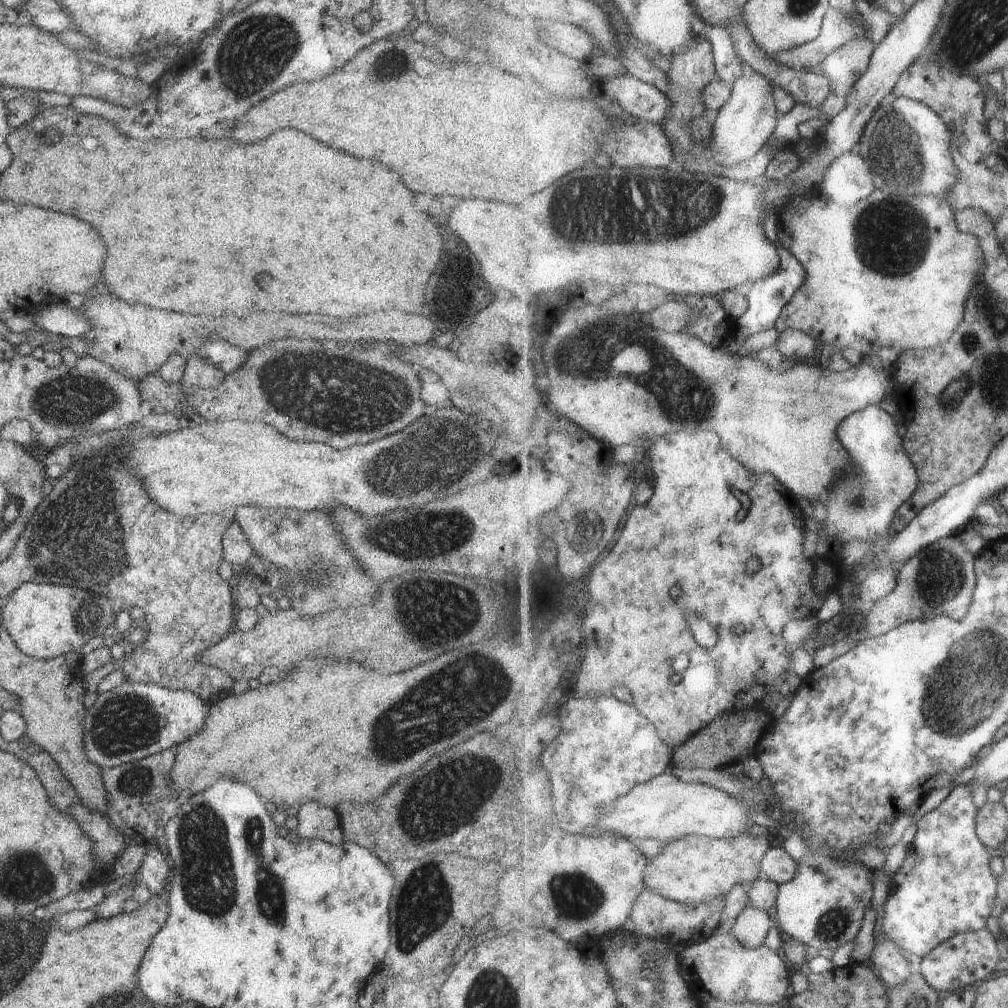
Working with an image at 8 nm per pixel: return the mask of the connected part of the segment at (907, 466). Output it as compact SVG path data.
M880 403L852 414L840 425L838 434L853 459L854 468L828 494L830 498L826 498L827 504L822 509L828 508L828 516L820 512L820 516L828 518L822 524L826 524L832 538L832 550L842 552L846 544L856 540L874 544L882 536L885 539L894 524L894 514L916 494L920 475L898 430L895 416Z

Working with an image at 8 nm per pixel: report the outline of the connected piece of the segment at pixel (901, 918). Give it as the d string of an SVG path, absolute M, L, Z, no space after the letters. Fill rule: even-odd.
M970 783L958 785L937 809L920 819L914 848L911 847L904 865L892 878L891 893L885 906L883 932L902 950L911 952L916 962L938 950L956 934L985 929L997 908L1000 878L992 872L990 863L993 856L986 850L987 846L978 834L980 809L976 806L974 791Z

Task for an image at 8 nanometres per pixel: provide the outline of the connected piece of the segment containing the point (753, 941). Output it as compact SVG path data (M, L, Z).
M751 904L745 908L734 926L734 936L743 942L746 948L762 948L772 926L777 923L766 910L760 910Z

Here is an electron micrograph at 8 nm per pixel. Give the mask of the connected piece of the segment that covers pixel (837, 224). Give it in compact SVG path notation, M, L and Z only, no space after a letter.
M821 187L809 192L808 196L804 196L802 193L794 194L794 196L796 196L794 202L790 202L790 206L784 208L784 222L782 222L784 228L780 228L780 238L778 240L782 240L782 244L786 248L790 248L790 252L795 254L796 258L804 264L804 268L808 270L808 278L806 278L806 284L794 296L794 300L784 308L777 324L780 331L799 330L807 332L810 336L821 339L826 346L836 346L840 350L854 348L862 356L866 356L871 348L882 348L882 346L896 348L898 352L904 352L904 350L910 350L910 348L936 348L940 344L946 344L954 336L954 332L960 328L962 320L966 318L966 304L968 304L970 294L976 286L974 282L978 280L980 272L986 266L986 258L984 258L984 250L980 246L980 238L975 234L965 233L959 229L958 214L948 204L949 200L946 200L946 198L920 198L920 196L912 196L912 198L906 200L900 195L876 189L876 192L870 198L861 200L853 207L846 208L845 205L838 204L832 199Z

